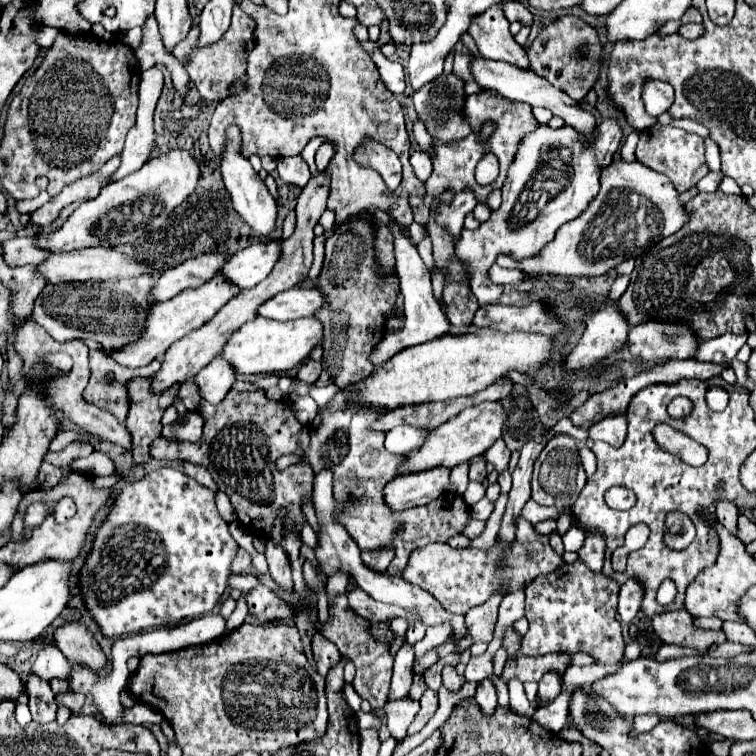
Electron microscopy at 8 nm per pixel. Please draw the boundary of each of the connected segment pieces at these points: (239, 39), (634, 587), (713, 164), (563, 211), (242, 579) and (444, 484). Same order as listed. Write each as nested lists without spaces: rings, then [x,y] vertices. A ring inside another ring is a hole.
[[[236,2],[234,12],[232,12],[232,24],[218,42],[214,42],[210,46],[202,46],[202,48],[196,46],[200,30],[198,30],[198,26],[192,26],[188,38],[174,48],[172,54],[182,62],[182,66],[186,68],[186,72],[190,76],[190,80],[194,82],[194,86],[198,88],[198,92],[204,100],[214,100],[214,102],[224,100],[228,96],[230,84],[236,78],[246,74],[246,58],[248,58],[248,54],[254,46],[252,32],[254,32],[252,18],[248,14],[244,14],[242,8]]]
[[[628,580],[626,584],[622,584],[620,598],[618,598],[618,614],[620,614],[620,620],[624,624],[630,624],[632,622],[632,618],[640,610],[640,602],[642,602],[640,584],[638,582],[632,582],[632,580]]]
[[[706,138],[706,162],[710,170],[718,172],[720,170],[720,156],[718,156],[718,146],[712,138]]]
[[[604,118],[596,132],[592,134],[592,138],[582,138],[578,136],[576,130],[572,130],[570,126],[562,126],[558,130],[550,128],[550,126],[540,126],[536,132],[526,134],[524,142],[520,142],[520,150],[508,170],[508,178],[504,182],[502,188],[502,204],[498,210],[494,210],[488,218],[488,222],[480,224],[480,228],[476,230],[462,230],[462,238],[456,244],[456,254],[460,254],[460,258],[468,258],[468,262],[472,262],[472,266],[476,266],[476,274],[472,276],[472,282],[484,282],[486,272],[490,270],[490,266],[496,262],[498,254],[508,254],[512,256],[516,262],[524,260],[524,258],[532,258],[534,254],[538,254],[548,242],[552,242],[556,230],[574,220],[582,210],[588,208],[588,204],[592,202],[592,198],[598,194],[600,190],[600,166],[608,166],[608,162],[612,162],[616,150],[620,148],[620,140],[622,140],[622,128],[618,124],[616,118]],[[552,148],[564,154],[568,154],[568,158],[572,158],[572,162],[568,164],[568,176],[564,180],[564,188],[556,194],[550,196],[548,202],[544,206],[540,206],[540,200],[520,200],[520,194],[526,190],[528,182],[532,182],[538,174],[538,170],[542,170],[546,164],[542,164],[542,152],[550,152]]]
[[[246,572],[246,574],[240,574],[240,576],[234,576],[232,574],[232,578],[230,578],[230,588],[238,588],[240,592],[250,592],[250,590],[254,590],[256,586],[260,584],[260,578],[258,576],[254,576],[254,574],[250,574],[250,572]]]
[[[436,466],[418,474],[400,474],[386,488],[384,498],[392,510],[406,510],[436,500],[442,492],[448,492],[450,468]]]

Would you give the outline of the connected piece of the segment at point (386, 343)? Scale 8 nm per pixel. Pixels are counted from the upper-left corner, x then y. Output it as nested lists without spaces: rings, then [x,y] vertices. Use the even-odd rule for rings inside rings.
[[[390,216],[390,222],[388,222],[388,230],[392,232],[394,236],[394,258],[396,258],[396,272],[398,272],[398,278],[400,278],[400,294],[404,296],[404,316],[406,316],[406,326],[404,330],[396,332],[396,334],[386,334],[380,344],[372,350],[370,354],[370,362],[374,366],[380,366],[384,364],[388,358],[392,358],[396,352],[400,352],[402,348],[406,346],[416,346],[416,344],[424,344],[424,342],[430,342],[434,338],[440,338],[450,330],[450,322],[446,320],[444,312],[440,310],[438,302],[434,300],[432,296],[432,284],[430,284],[430,272],[428,268],[424,266],[416,246],[410,242],[410,238],[406,236],[406,230]]]

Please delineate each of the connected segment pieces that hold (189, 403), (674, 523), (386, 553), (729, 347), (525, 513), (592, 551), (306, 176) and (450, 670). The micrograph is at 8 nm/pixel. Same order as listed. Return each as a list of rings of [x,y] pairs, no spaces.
[[[194,378],[188,379],[181,385],[177,396],[188,410],[198,410],[201,397]]]
[[[668,514],[666,518],[666,542],[676,550],[682,550],[696,536],[696,528],[686,514]]]
[[[374,550],[374,552],[368,552],[368,554],[362,554],[362,560],[366,562],[366,566],[370,570],[386,570],[388,568],[388,562],[392,560],[392,550]]]
[[[724,334],[720,338],[712,338],[712,342],[700,342],[692,360],[730,364],[738,350],[746,344],[746,336],[748,334]]]
[[[532,498],[526,502],[524,510],[522,510],[522,518],[526,518],[528,522],[532,524],[538,524],[546,518],[556,518],[558,516],[558,510],[556,508],[550,508],[550,506],[540,506],[538,502],[534,502]]]
[[[592,530],[591,534],[586,537],[586,545],[583,545],[578,551],[581,559],[590,570],[601,572],[604,563],[604,553],[606,542],[603,536]]]
[[[292,156],[292,158],[280,158],[278,160],[278,174],[280,180],[292,186],[306,186],[310,180],[310,170],[308,164],[302,160],[302,156]]]
[[[446,666],[444,676],[442,676],[442,686],[448,688],[450,692],[458,692],[458,690],[462,688],[462,684],[464,684],[464,678],[460,678],[460,676],[456,674],[454,666]]]

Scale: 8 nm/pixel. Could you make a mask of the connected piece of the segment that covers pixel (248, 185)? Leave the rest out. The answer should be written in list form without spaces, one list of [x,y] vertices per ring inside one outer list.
[[[228,126],[228,130],[226,130],[226,144],[224,144],[224,152],[222,152],[220,172],[224,178],[226,190],[232,196],[234,208],[242,214],[242,218],[258,234],[270,234],[274,230],[274,222],[276,222],[276,200],[270,196],[270,192],[268,192],[266,184],[262,182],[262,178],[258,176],[258,172],[254,172],[248,158],[242,156],[242,134],[240,134],[238,126]]]

